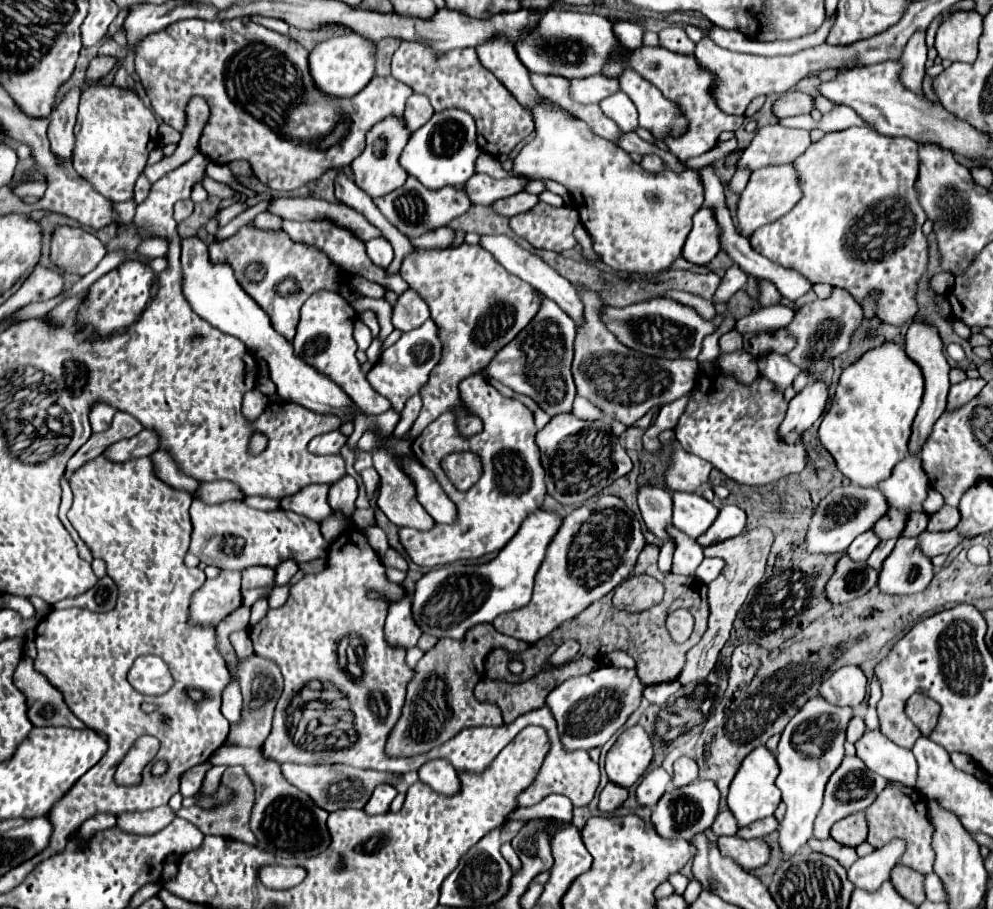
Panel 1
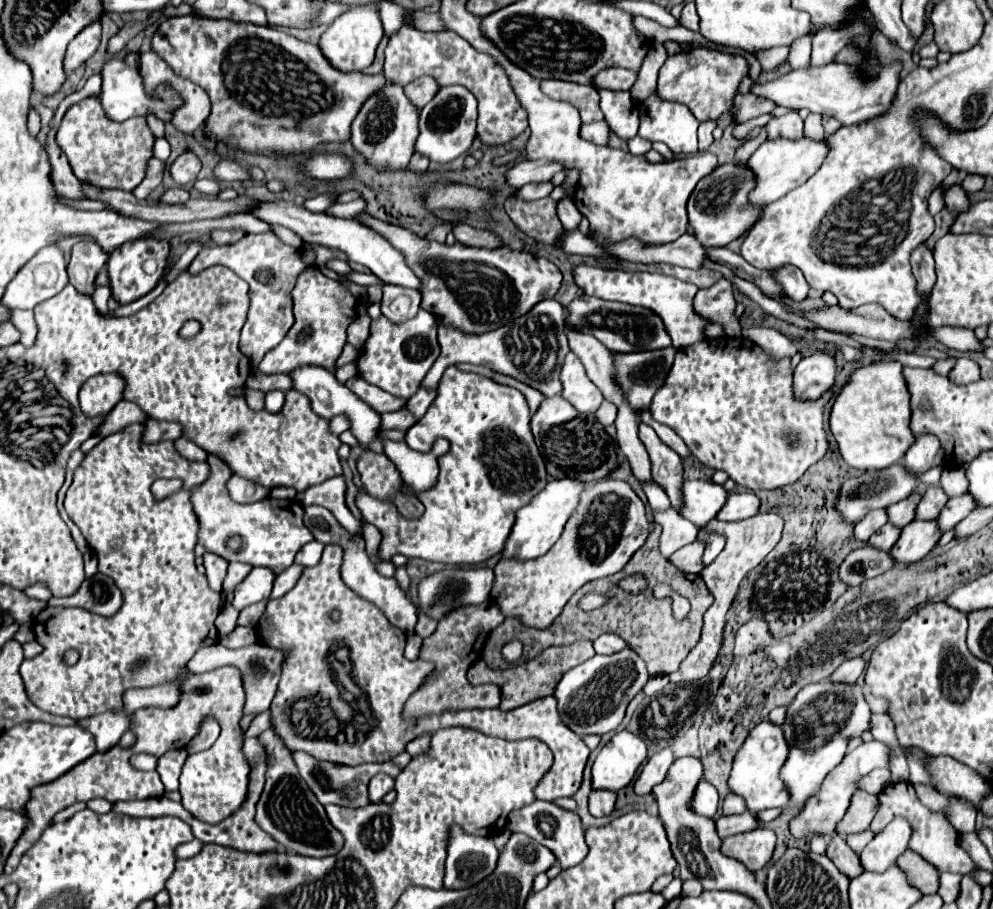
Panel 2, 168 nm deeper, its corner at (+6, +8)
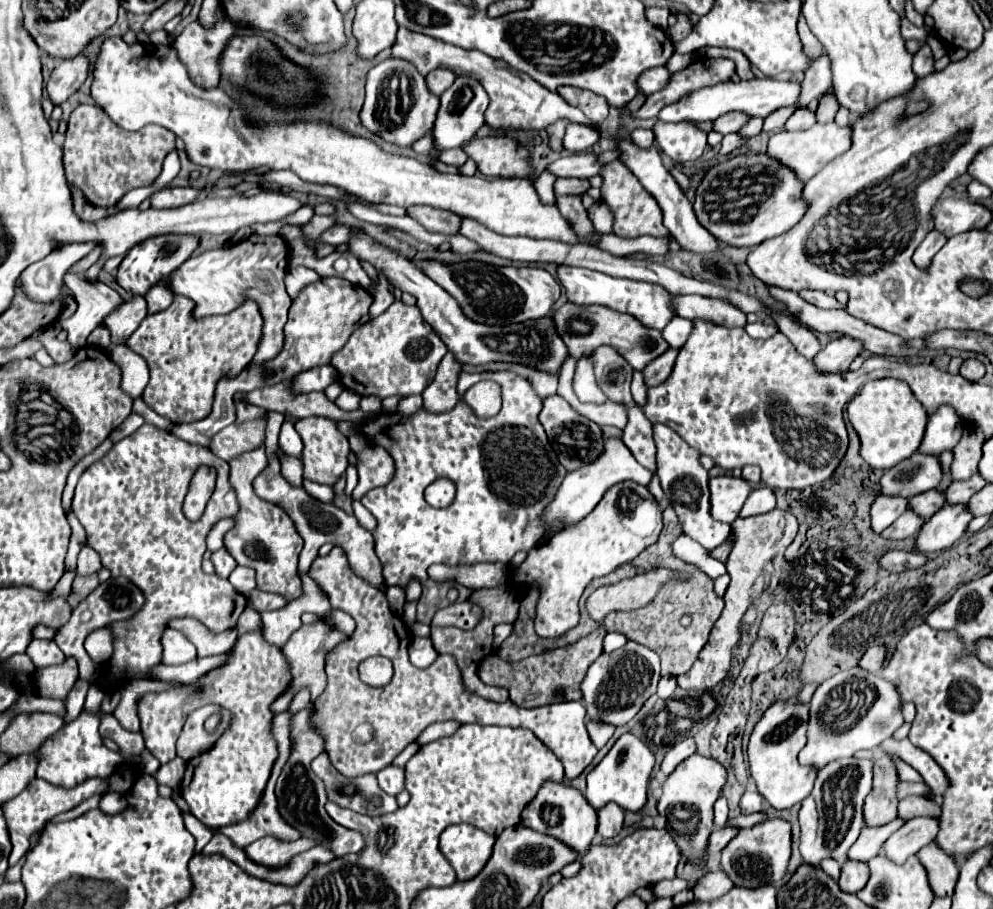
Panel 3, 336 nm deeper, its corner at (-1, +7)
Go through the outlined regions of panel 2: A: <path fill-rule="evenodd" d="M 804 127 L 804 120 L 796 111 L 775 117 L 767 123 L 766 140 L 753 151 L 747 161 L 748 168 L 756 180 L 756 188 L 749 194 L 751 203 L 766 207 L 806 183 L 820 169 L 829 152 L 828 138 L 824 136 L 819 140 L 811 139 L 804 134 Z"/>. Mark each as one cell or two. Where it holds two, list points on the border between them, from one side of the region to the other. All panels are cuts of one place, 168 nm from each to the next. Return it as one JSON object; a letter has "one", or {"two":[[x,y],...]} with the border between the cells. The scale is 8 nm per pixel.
{"A":{"two":[[803,135],[797,138],[784,136],[767,138]]}}

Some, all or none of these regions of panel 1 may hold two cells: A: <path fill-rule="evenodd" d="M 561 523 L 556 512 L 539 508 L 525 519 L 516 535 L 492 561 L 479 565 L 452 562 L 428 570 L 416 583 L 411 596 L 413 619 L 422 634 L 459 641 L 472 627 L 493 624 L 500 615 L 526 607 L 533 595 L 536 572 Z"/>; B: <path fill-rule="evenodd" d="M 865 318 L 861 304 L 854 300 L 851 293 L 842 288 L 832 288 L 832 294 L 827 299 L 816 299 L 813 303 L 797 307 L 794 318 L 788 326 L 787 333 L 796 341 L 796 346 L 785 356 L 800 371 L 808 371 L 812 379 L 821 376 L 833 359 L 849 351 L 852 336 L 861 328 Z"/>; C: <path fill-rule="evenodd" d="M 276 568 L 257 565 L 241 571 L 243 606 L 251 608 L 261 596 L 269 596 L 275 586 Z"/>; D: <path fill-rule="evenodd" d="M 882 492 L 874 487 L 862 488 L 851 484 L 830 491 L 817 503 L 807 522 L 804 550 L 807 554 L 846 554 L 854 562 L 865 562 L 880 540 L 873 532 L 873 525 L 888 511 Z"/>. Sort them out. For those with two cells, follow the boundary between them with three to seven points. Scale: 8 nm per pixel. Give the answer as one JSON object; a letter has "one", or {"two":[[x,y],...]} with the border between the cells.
{"A":"one","B":"one","C":{"two":[[272,586],[266,585],[242,591]]},"D":{"two":[[872,530],[865,530],[859,535],[844,551],[845,553]]}}

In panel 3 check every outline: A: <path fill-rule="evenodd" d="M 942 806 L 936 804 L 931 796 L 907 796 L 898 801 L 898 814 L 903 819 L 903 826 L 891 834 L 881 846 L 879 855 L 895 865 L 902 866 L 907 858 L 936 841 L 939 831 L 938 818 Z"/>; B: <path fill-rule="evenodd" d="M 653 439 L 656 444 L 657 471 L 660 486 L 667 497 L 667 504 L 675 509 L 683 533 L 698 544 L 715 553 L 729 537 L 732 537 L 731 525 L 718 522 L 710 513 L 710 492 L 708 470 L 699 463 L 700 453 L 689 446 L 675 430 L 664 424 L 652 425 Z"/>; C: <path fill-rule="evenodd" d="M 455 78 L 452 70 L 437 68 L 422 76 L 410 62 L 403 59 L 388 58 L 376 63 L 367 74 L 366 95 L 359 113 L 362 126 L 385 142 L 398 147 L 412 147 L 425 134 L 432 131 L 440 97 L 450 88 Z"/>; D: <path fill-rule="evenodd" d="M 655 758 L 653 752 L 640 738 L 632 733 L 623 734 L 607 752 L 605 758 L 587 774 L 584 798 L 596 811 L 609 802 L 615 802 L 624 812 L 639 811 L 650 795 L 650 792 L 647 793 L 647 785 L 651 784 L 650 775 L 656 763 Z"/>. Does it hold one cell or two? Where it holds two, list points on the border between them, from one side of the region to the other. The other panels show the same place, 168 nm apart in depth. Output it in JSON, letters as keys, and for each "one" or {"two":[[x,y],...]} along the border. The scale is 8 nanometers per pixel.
{"A":{"two":[[937,819],[930,816],[917,815],[904,821]]},"B":"one","C":{"two":[[424,77],[426,88],[433,95],[439,97]]},"D":"one"}

